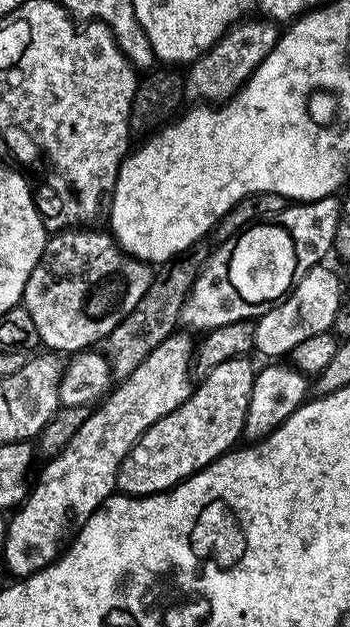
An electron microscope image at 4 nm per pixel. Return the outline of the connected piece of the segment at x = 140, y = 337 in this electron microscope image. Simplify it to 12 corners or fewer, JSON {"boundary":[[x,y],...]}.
{"boundary":[[196,245],[154,272],[145,297],[101,351],[127,379],[161,341],[203,270]]}

